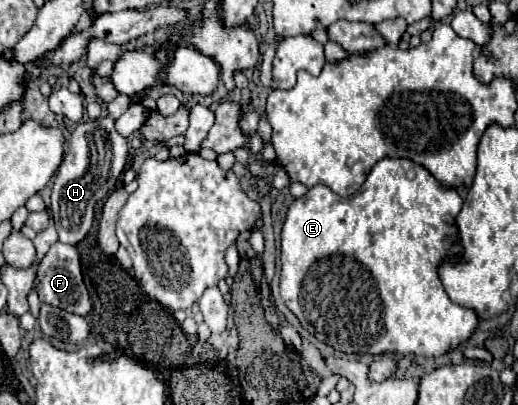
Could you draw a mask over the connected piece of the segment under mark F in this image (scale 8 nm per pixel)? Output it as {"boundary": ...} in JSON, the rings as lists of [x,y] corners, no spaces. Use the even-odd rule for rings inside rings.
{"boundary":[[[56,242],[48,250],[48,254],[42,258],[40,268],[38,268],[38,278],[36,278],[36,290],[42,302],[58,306],[66,312],[74,312],[80,316],[86,316],[92,310],[92,302],[88,296],[88,290],[82,280],[82,268],[80,268],[80,254],[74,246]]]}

